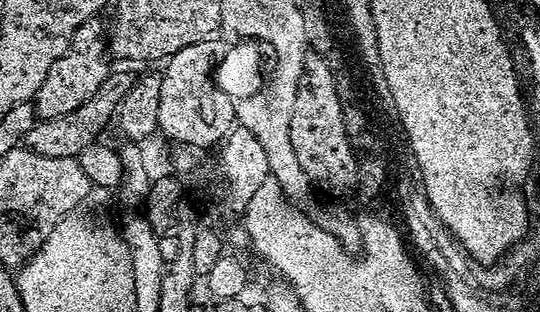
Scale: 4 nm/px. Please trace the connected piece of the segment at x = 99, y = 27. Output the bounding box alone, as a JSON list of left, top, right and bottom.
[33,19,109,121]

